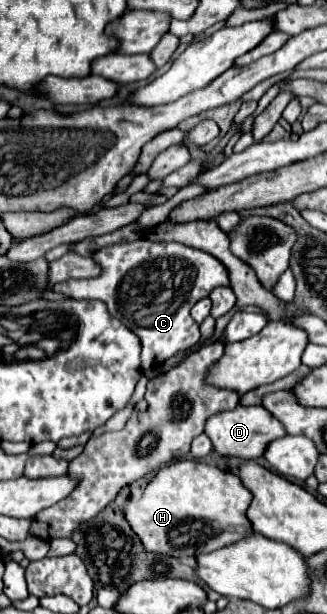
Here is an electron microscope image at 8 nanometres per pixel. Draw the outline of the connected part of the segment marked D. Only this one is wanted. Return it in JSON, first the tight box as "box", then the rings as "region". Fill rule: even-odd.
{"box":[206,405,286,459],"region":[[[238,405],[232,411],[212,415],[206,423],[206,435],[212,439],[212,445],[220,455],[230,455],[230,457],[238,457],[238,459],[258,459],[258,457],[262,457],[262,453],[266,451],[266,445],[270,445],[270,441],[286,435],[286,429],[264,407]]]}

